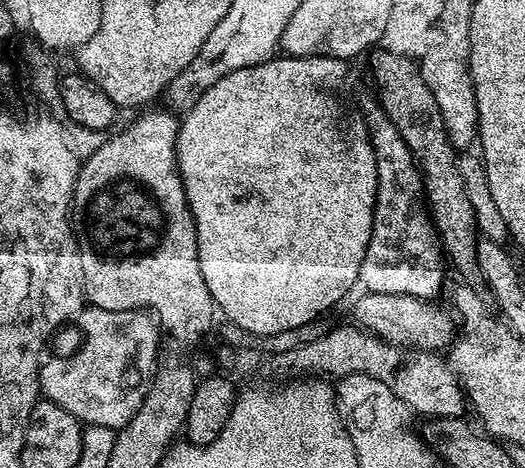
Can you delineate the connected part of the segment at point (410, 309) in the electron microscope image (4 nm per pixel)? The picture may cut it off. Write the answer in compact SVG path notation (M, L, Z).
M363 293L360 296L355 303L354 322L358 326L372 331L386 343L394 343L404 349L435 351L443 342L446 344L452 338L450 321L439 312L434 311L428 300L419 299L416 295Z

